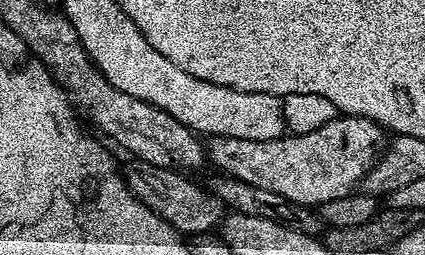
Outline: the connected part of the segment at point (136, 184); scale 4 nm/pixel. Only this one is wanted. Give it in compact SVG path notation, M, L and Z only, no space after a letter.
M140 164L130 176L128 183L131 191L149 205L175 231L188 236L203 235L214 230L223 221L226 208L223 201L216 195L204 190L200 185L188 180L183 173L173 169Z

